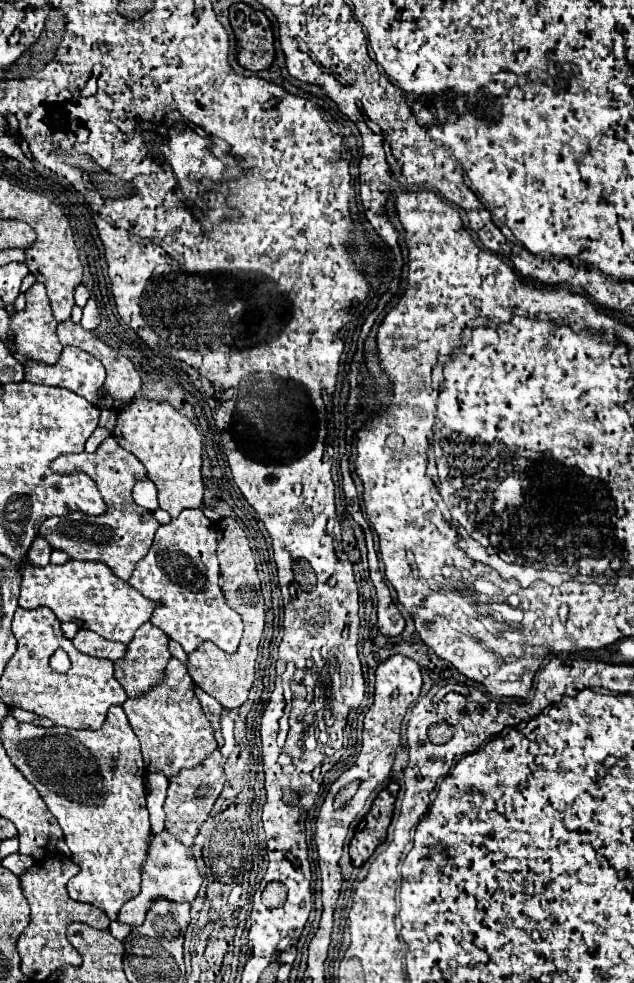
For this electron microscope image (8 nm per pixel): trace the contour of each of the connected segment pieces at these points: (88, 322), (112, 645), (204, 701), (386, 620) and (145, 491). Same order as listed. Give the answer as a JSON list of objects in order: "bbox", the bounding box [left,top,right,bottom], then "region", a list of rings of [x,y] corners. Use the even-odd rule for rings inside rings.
[{"bbox":[81,299,99,329],"region":[[[93,299],[87,301],[87,305],[83,307],[83,317],[81,317],[81,325],[85,329],[95,329],[99,325],[99,311],[97,311],[97,305]]]},{"bbox":[73,629,127,661],"region":[[[79,629],[73,639],[73,645],[85,655],[105,657],[111,661],[117,661],[119,657],[123,657],[125,649],[127,649],[123,643],[103,639],[101,635],[97,635],[95,631],[89,631],[89,629]]]},{"bbox":[193,685,224,749],"region":[[[193,685],[193,691],[195,691],[195,697],[199,699],[201,707],[203,707],[203,713],[207,715],[213,731],[215,731],[215,739],[220,749],[224,744],[224,739],[221,737],[221,727],[219,727],[219,713],[221,713],[221,703],[217,703],[217,699],[213,699],[211,695],[207,695],[199,685]]]},{"bbox":[371,571,405,637],"region":[[[371,571],[371,581],[377,589],[377,607],[379,607],[379,631],[387,637],[395,637],[403,631],[405,627],[405,619],[401,615],[401,611],[395,607],[393,599],[391,599],[391,591],[385,585],[383,577],[379,571]]]},{"bbox":[133,479,159,511],"region":[[[141,479],[141,481],[133,487],[133,499],[135,499],[137,505],[141,505],[141,507],[145,507],[145,509],[151,509],[151,511],[155,511],[155,509],[159,507],[155,485],[153,485],[149,479]]]}]

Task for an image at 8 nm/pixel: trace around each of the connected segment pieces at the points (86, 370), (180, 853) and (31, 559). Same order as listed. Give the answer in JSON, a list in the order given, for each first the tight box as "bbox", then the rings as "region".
[{"bbox":[25,346,105,407],"region":[[[65,346],[55,365],[25,363],[25,381],[65,387],[84,397],[93,405],[103,407],[97,393],[105,381],[103,365],[89,353],[73,346]]]},{"bbox":[119,831,203,925],"region":[[[163,831],[161,835],[153,835],[151,847],[149,847],[149,857],[147,857],[141,879],[143,879],[141,893],[135,899],[131,899],[129,903],[125,903],[119,911],[119,921],[127,923],[127,925],[141,925],[145,919],[145,911],[149,909],[149,905],[155,897],[167,897],[173,901],[195,899],[195,895],[201,887],[201,881],[203,881],[197,871],[197,865],[195,865],[191,851],[187,847],[183,847],[177,839],[173,839],[167,831]]]},{"bbox":[27,537,51,567],"region":[[[35,537],[31,549],[29,549],[29,557],[27,557],[27,563],[31,563],[33,567],[45,567],[49,563],[49,555],[51,555],[51,547],[49,543],[45,543],[45,539],[39,539]]]}]

